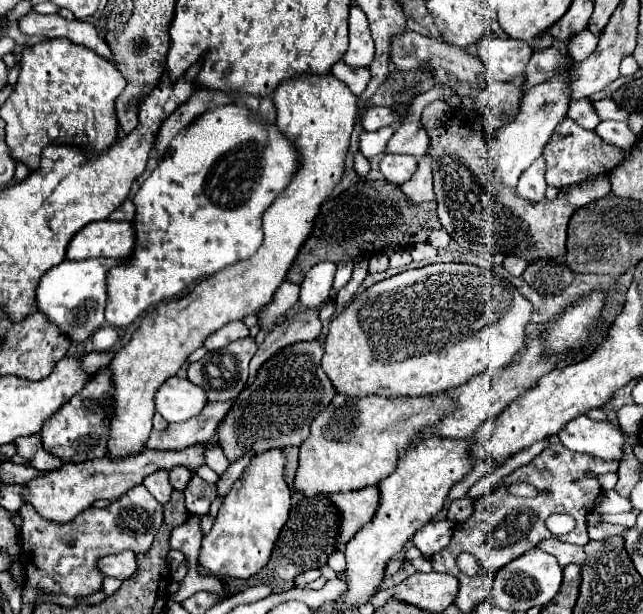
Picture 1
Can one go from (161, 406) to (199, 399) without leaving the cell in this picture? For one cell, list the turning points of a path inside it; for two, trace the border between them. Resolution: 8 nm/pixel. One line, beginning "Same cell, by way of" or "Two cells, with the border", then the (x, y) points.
Same cell, by way of (180, 402)

